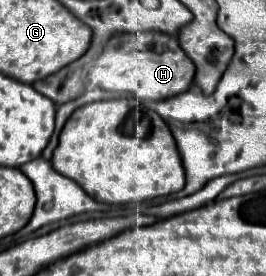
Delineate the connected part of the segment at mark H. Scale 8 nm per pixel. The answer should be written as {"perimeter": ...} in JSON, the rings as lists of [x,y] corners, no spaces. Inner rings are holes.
{"perimeter":[[[151,30],[151,32],[137,32],[137,34],[119,34],[119,32],[113,34],[105,42],[101,56],[89,64],[87,80],[89,80],[89,86],[97,86],[101,90],[119,92],[119,94],[133,94],[139,100],[163,100],[163,98],[171,98],[175,94],[185,92],[193,84],[193,76],[195,76],[195,66],[187,58],[187,54],[181,50],[177,38]]]}

